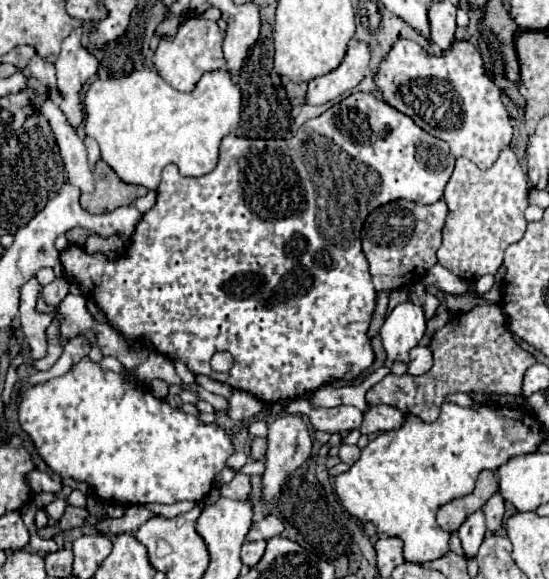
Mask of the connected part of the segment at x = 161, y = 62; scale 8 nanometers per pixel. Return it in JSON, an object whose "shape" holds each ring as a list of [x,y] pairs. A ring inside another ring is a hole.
{"shape":[[[190,18],[186,20],[174,40],[162,40],[154,54],[154,66],[160,76],[180,92],[192,92],[198,80],[214,70],[224,70],[224,56],[222,56],[222,30],[216,22],[204,18]]]}

